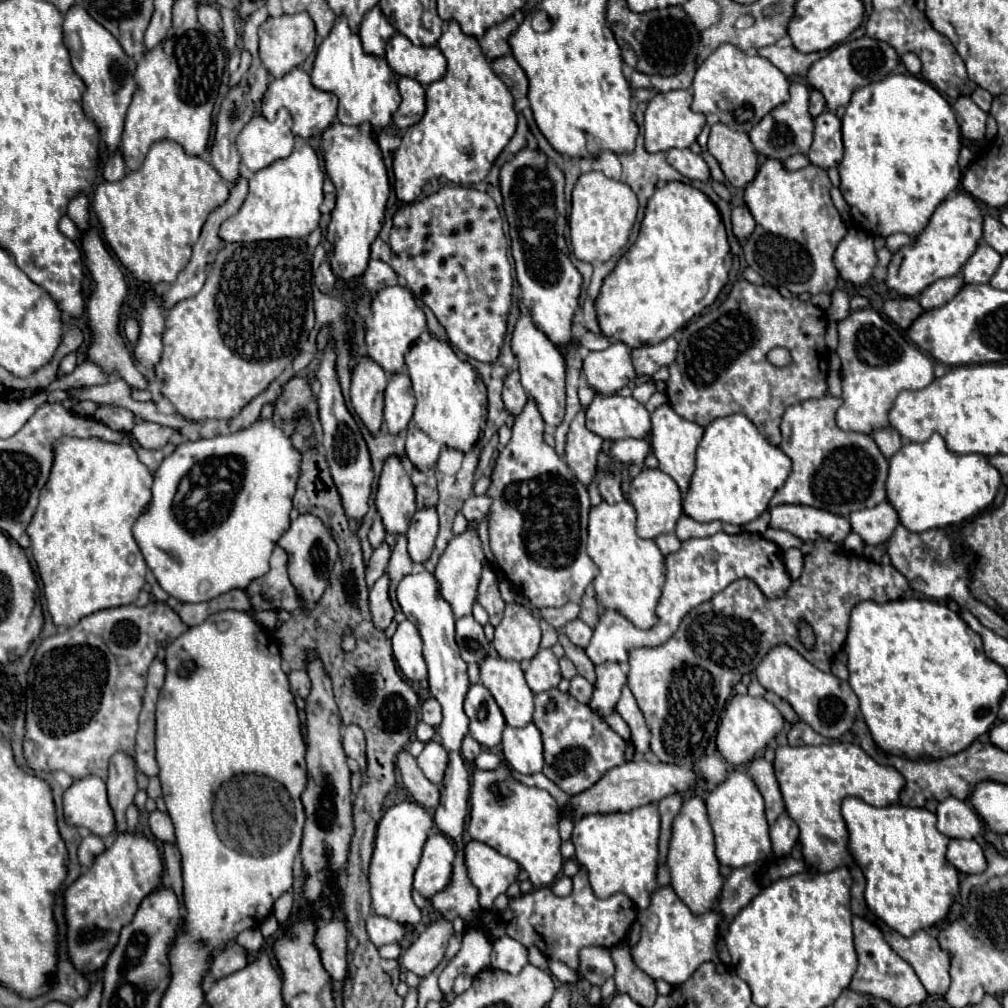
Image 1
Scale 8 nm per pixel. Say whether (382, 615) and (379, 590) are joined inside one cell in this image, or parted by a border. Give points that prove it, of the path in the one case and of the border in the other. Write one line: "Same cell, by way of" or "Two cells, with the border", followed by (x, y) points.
Same cell, by way of (376, 604)

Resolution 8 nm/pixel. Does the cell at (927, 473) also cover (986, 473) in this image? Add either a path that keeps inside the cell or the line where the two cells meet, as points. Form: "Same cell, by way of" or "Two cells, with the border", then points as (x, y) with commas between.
Same cell, by way of (931, 466), (953, 470), (972, 466)

